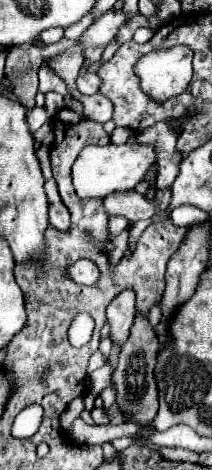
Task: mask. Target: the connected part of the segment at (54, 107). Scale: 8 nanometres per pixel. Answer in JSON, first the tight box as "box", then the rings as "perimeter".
{"box":[45,93,65,117],"perimeter":[[[45,93],[45,111],[49,117],[55,117],[55,113],[59,113],[65,107],[63,97],[59,93]]]}

